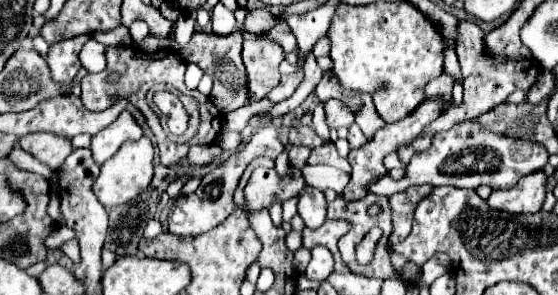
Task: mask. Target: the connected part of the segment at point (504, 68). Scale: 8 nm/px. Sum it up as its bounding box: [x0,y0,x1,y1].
[424,21,540,133]

